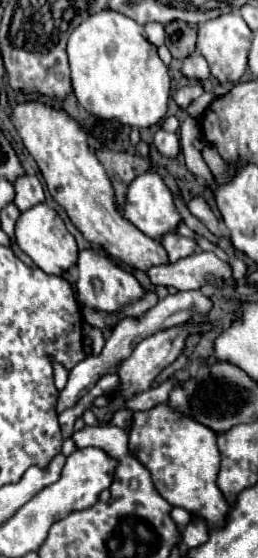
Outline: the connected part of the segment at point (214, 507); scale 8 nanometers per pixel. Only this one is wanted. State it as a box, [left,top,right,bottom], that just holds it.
[129,403,229,529]

